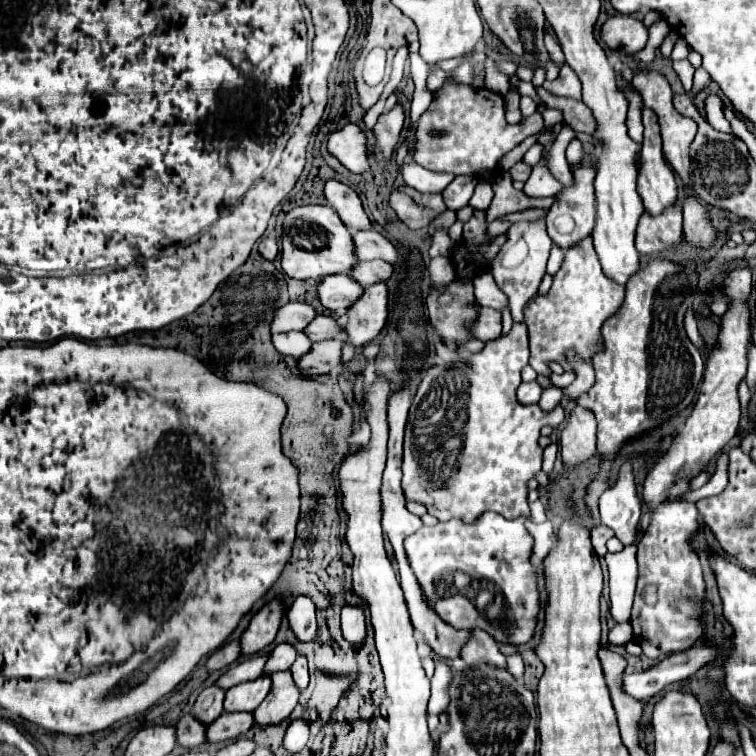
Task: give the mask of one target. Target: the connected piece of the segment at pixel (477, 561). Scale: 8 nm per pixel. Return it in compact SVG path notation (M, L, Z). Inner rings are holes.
M486 511L482 513L474 523L464 523L460 519L452 519L448 523L438 523L434 527L422 527L416 533L412 533L410 537L406 537L404 541L404 551L408 557L408 563L412 567L412 573L418 581L418 585L424 591L424 597L428 599L430 607L434 609L434 613L446 621L448 625L456 627L456 629L484 629L486 633L490 633L498 643L506 643L506 645L524 645L534 637L536 625L538 625L538 613L540 613L540 595L538 595L538 579L536 579L536 569L532 565L532 545L534 539L528 533L528 529L524 527L524 523L530 521L530 517L518 517L518 519L504 519L498 513ZM454 571L462 571L466 575L470 575L472 579L498 579L496 587L502 593L502 613L496 617L488 617L484 613L480 613L476 609L476 605L466 599L466 597L440 597L438 595L438 581L444 575L450 575Z

